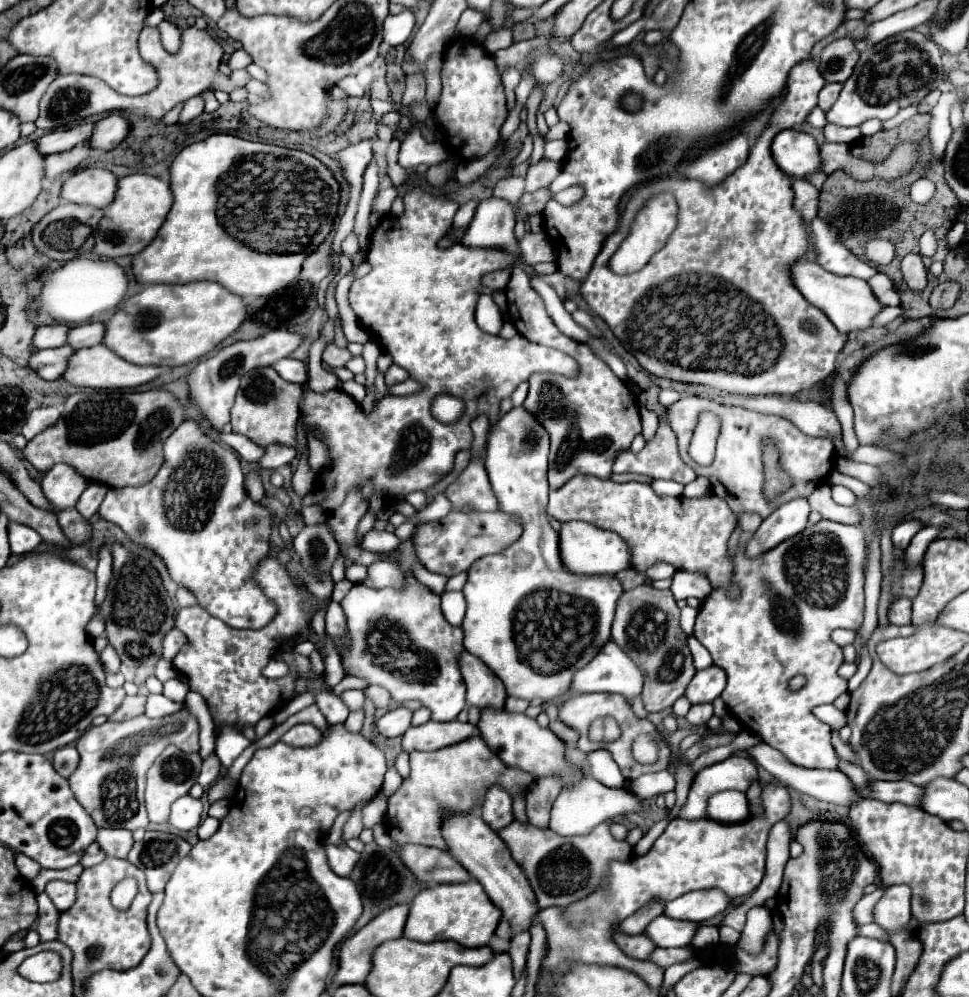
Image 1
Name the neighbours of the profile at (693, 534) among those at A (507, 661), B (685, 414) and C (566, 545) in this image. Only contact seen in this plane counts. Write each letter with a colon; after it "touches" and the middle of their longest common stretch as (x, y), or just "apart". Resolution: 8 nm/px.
A: touches (546, 506)
B: touches (723, 500)
C: touches (607, 530)

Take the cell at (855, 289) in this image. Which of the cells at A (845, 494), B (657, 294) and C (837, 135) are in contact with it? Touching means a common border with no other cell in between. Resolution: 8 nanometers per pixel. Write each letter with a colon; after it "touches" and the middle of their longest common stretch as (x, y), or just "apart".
A: apart
B: touches (810, 302)
C: apart

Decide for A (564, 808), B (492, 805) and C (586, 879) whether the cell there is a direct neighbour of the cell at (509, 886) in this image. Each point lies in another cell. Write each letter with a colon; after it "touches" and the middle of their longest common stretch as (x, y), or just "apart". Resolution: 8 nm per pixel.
A: apart
B: touches (487, 823)
C: touches (521, 868)

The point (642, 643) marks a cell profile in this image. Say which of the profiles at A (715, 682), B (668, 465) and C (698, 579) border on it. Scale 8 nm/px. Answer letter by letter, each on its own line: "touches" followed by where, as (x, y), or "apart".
A: touches (689, 682)
B: apart
C: touches (672, 595)

